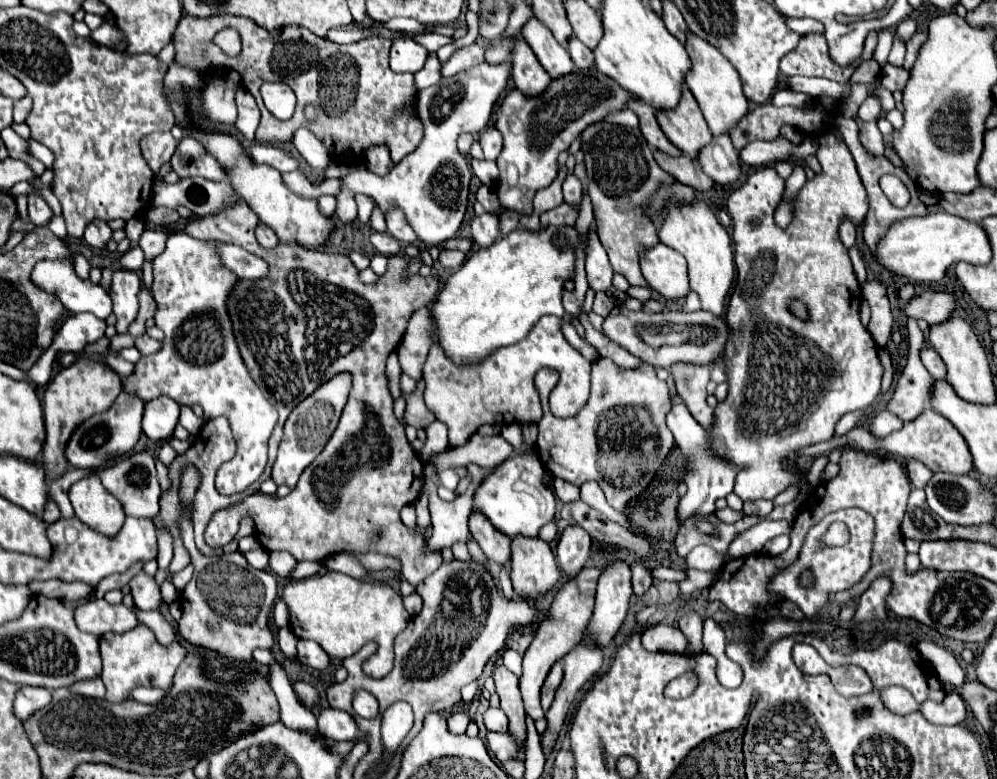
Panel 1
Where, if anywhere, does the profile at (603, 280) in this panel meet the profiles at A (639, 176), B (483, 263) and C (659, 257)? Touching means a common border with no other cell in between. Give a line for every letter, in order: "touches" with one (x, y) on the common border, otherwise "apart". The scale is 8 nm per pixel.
A: touches (605, 250)
B: touches (588, 242)
C: apart

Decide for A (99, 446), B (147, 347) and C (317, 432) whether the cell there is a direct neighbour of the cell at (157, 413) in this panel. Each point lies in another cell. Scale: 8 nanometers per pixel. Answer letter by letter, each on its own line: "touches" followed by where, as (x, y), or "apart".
A: touches (142, 416)
B: apart
C: apart

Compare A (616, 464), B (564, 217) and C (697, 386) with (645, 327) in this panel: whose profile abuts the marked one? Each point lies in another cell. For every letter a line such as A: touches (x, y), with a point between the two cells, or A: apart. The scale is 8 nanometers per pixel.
A: touches (650, 365)
B: apart
C: touches (689, 363)

